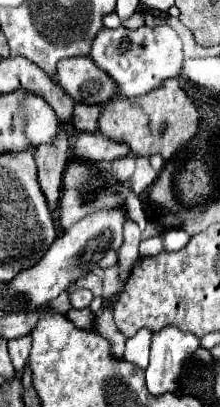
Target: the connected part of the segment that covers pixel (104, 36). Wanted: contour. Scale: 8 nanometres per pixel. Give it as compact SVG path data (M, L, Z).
M169 25L161 27L139 27L135 31L117 27L108 29L103 27L94 39L89 57L93 63L103 69L115 81L119 89L119 97L137 97L161 85L163 79L179 77L181 63L183 63L183 49L181 39Z

